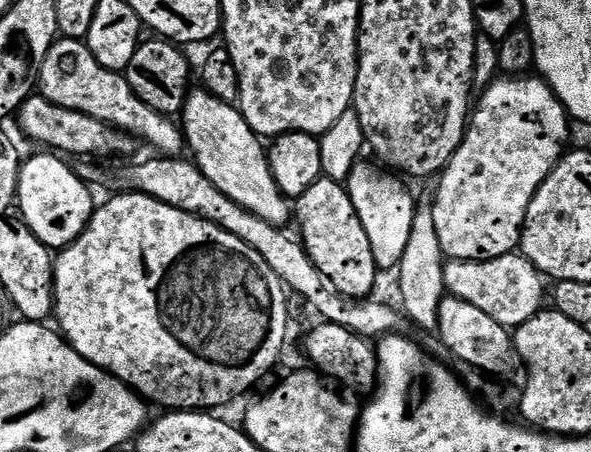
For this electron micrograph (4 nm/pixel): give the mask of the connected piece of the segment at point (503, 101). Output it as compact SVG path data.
M504 75L499 79L493 80L492 84L483 90L483 93L484 98L481 101L479 98L478 104L471 110L468 127L458 151L454 151L454 155L448 161L448 165L439 174L438 181L440 181L440 186L436 189L436 202L431 202L430 205L434 215L434 231L438 231L438 243L448 261L489 261L490 259L505 257L508 253L516 253L520 244L520 233L524 229L526 211L530 207L538 187L542 187L542 183L550 175L550 171L564 156L566 146L570 141L570 118L568 112L565 111L564 104L554 95L552 88L539 76Z

